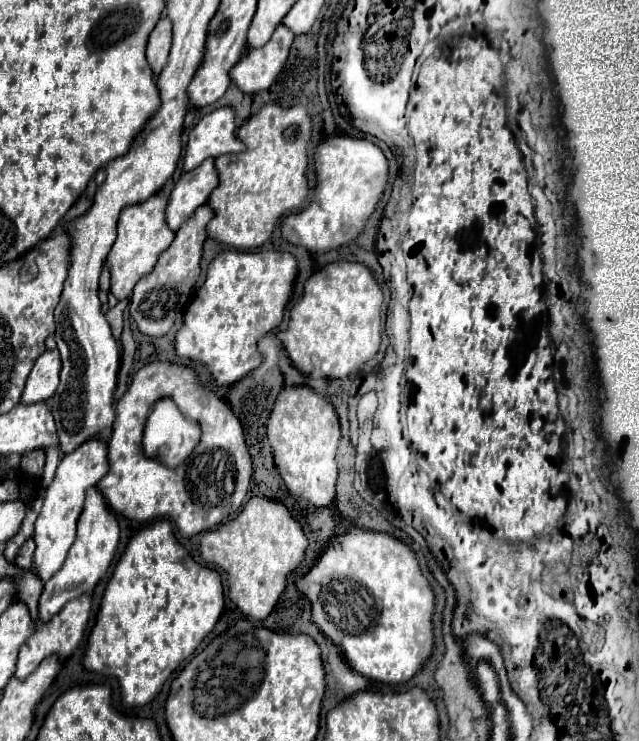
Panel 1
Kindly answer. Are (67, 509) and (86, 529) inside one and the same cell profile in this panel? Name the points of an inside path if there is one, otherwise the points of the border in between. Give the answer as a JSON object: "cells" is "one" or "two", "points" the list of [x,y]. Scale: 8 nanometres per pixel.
{"cells":"two","points":[[44,584],[63,566],[76,539],[77,521],[85,504],[87,491],[96,487]]}

